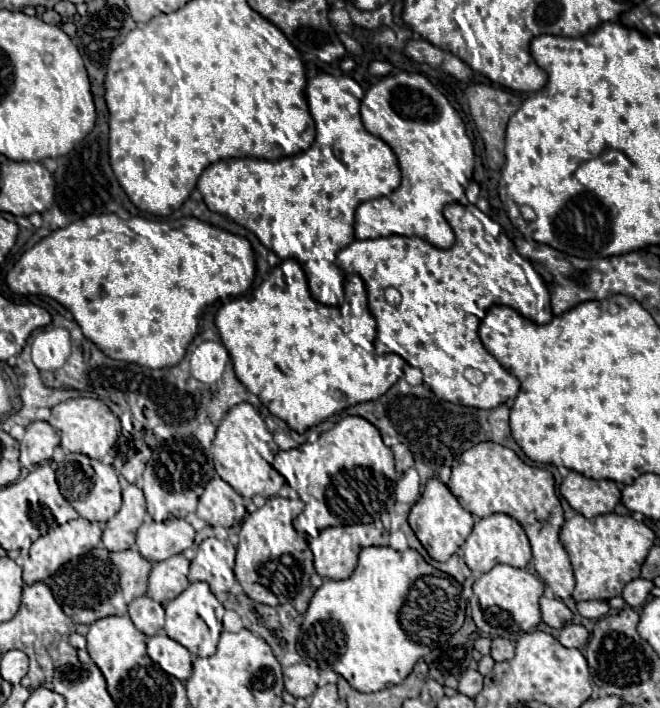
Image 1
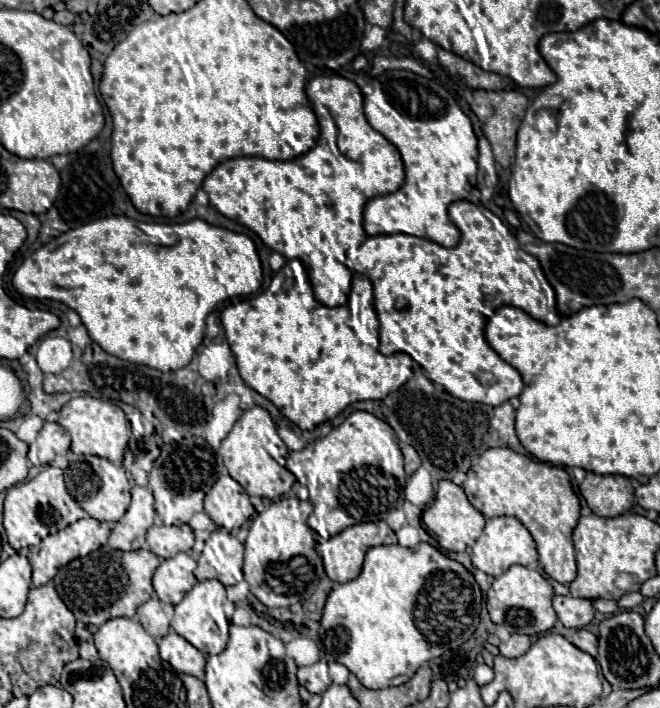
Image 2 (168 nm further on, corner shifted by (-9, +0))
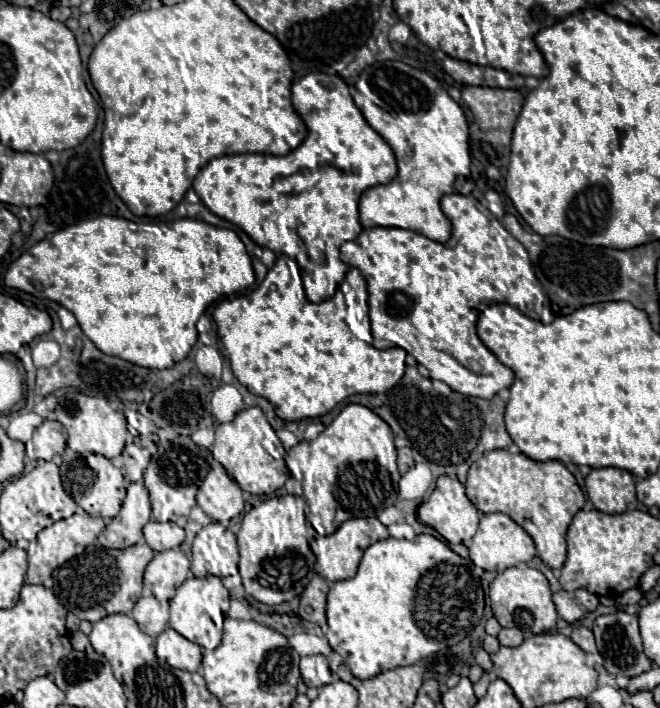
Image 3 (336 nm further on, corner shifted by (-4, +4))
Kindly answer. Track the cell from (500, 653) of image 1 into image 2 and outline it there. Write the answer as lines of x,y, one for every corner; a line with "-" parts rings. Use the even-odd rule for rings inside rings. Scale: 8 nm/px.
512,634
498,648
500,648
502,656
506,656
506,658
518,658
518,656
522,656
530,648
530,638
528,636
520,636
520,634

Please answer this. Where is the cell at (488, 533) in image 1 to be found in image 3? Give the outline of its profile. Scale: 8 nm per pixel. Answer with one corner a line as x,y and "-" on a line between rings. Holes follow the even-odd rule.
483,514
479,522
479,530
469,542
469,556
475,566
489,572
503,572
505,568
529,562
535,556
535,544
531,536
515,524
507,514

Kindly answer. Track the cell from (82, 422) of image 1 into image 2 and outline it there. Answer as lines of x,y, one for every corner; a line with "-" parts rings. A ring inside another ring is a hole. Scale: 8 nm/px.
92,396
72,398
60,410
58,424
70,434
74,454
94,454
120,468
130,438
130,422
116,404

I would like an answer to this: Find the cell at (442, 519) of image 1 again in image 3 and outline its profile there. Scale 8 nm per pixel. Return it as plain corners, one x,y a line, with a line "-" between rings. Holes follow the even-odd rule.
439,476
437,478
437,486
435,486
433,494
419,506
417,512
419,512
421,522
425,522
427,526
435,528
449,544
459,544
459,542
465,544
477,532
479,510
465,496
465,486
459,480
453,480
449,476

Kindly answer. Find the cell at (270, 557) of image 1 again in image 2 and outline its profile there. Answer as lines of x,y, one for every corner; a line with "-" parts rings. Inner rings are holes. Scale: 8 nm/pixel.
296,480
290,496
291,498
276,500
270,508
252,520
244,544
244,580
250,584
250,592
268,608
292,606
300,602
308,590
312,592
318,586
324,574
322,558
314,548
312,530
307,524
314,509
309,500
307,485

